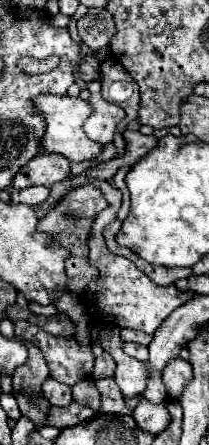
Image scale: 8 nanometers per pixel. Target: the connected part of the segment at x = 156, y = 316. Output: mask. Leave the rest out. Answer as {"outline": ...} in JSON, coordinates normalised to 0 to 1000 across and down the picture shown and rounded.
{"outline":[[[445,404],[426,409],[483,425],[522,456],[517,465],[455,488],[455,497],[435,506],[445,524],[426,533],[426,591],[474,604],[474,622],[455,631],[435,631],[426,645],[407,649],[407,667],[426,667],[416,681],[445,694],[445,721],[483,726],[483,730],[502,730],[502,726],[550,730],[579,739],[608,735],[608,739],[665,739],[694,748],[742,748],[751,735],[770,730],[770,721],[799,717],[828,694],[895,681],[923,667],[923,658],[856,654],[837,640],[770,645],[770,640],[732,636],[684,609],[665,609],[646,600],[636,587],[541,573],[512,560],[502,537],[493,537],[493,510],[550,494],[584,456],[584,436],[517,407]]]}

